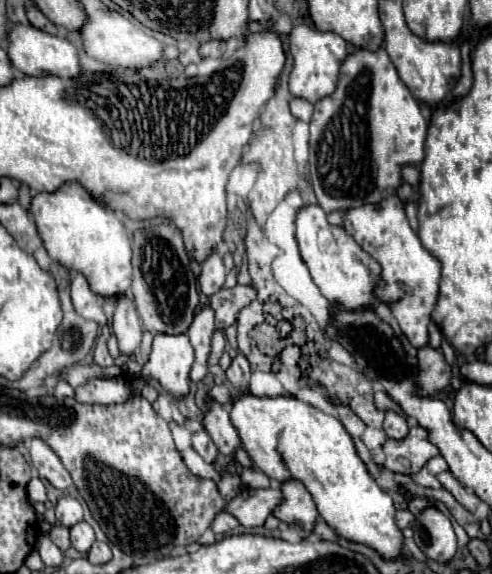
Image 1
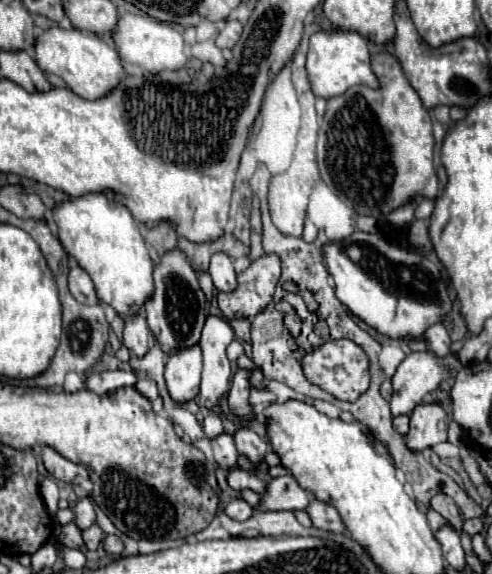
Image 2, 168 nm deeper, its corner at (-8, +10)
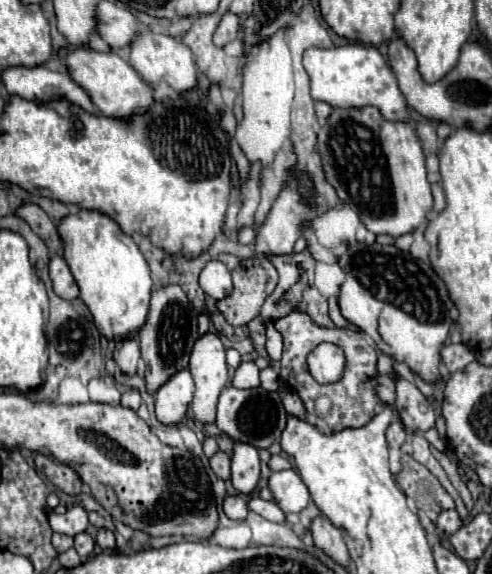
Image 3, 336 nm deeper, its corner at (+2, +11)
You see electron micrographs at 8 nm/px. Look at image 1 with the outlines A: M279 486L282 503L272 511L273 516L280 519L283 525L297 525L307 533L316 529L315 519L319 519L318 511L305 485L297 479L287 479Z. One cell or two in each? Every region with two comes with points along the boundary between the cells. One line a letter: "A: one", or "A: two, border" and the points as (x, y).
A: one

